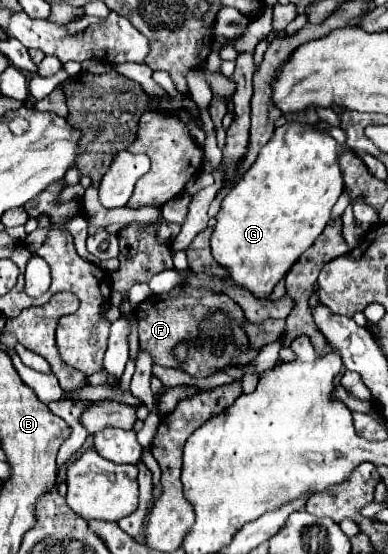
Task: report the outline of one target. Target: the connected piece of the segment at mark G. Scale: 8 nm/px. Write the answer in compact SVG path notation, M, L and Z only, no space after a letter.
M285 122L275 130L271 142L261 148L257 162L223 198L221 210L215 216L217 224L213 226L211 234L211 254L215 262L227 270L229 280L235 286L249 290L259 300L269 298L275 284L291 270L299 256L323 232L329 222L331 208L343 192L343 178L337 154L339 146L329 134L319 132L315 130L315 126L301 122Z

